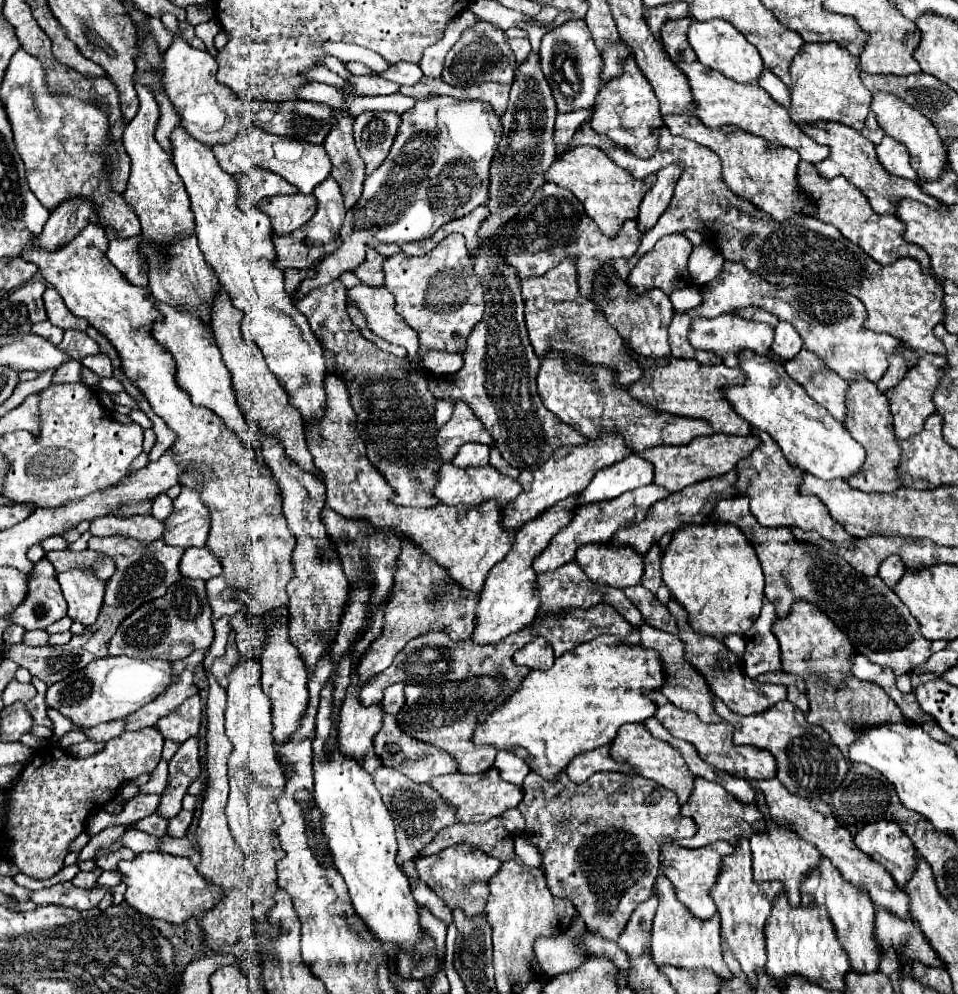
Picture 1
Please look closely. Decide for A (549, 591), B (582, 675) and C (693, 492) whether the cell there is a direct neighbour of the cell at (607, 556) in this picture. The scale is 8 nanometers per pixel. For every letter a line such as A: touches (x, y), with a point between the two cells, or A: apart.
A: touches (594, 581)
B: apart
C: touches (628, 546)

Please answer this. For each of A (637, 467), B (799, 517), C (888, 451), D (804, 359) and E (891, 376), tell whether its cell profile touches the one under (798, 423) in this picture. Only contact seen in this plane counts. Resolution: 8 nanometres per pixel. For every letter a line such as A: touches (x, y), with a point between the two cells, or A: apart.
A: apart
B: touches (780, 449)
C: touches (863, 449)
D: touches (823, 407)
E: apart

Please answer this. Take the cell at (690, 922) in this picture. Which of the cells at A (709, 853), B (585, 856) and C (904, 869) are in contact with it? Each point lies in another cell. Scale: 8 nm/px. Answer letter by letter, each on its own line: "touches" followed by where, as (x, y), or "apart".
A: touches (682, 902)
B: touches (654, 883)
C: apart

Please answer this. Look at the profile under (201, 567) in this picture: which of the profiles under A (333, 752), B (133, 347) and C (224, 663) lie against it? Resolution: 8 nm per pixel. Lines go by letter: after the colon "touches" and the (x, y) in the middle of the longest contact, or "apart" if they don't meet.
A: apart
B: touches (218, 560)
C: apart

